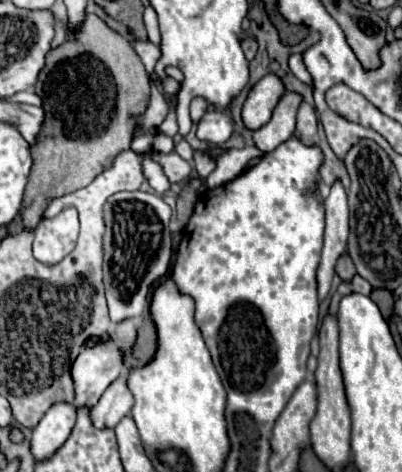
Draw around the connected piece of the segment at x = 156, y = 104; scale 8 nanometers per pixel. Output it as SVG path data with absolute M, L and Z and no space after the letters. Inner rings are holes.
M151 83L151 99L149 99L149 107L147 107L145 115L141 115L141 117L137 119L139 129L135 131L135 135L141 135L141 133L147 131L149 127L161 125L161 121L165 119L165 115L167 115L167 103L165 103L163 95L157 91L157 87Z

